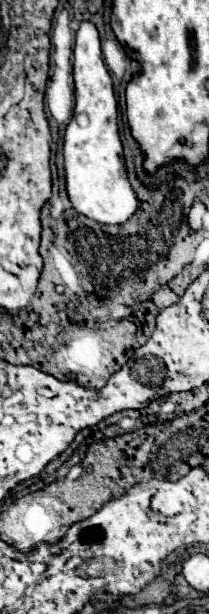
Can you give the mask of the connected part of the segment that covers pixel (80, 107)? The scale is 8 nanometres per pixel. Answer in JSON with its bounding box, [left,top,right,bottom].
[63,22,139,224]

